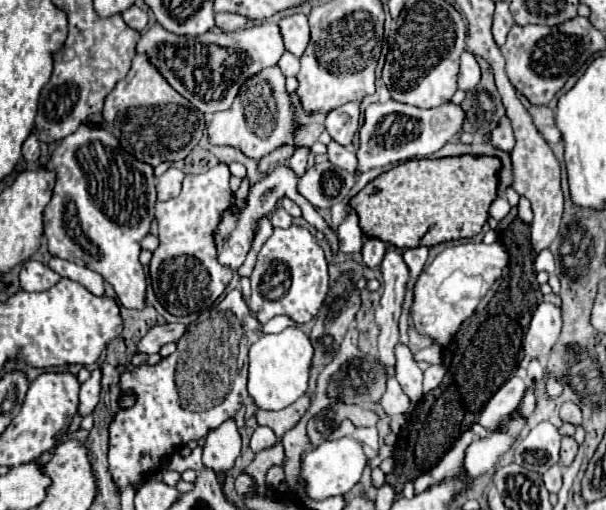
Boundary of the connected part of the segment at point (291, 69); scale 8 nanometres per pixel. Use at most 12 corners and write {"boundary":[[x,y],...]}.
{"boundary":[[284,53],[278,61],[280,71],[296,75],[300,69],[298,57]]}

